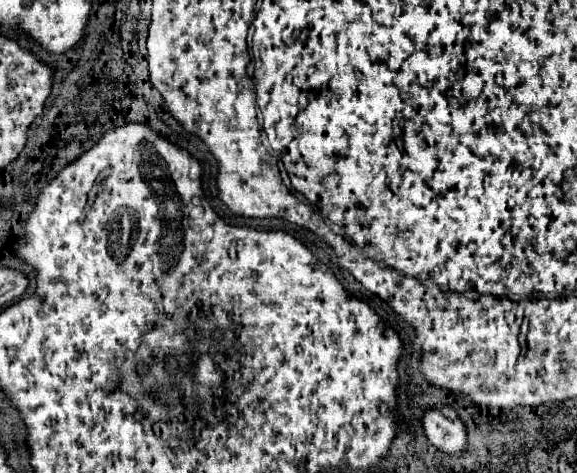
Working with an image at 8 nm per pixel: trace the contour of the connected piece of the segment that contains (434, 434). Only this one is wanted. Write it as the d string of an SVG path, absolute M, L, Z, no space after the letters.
M451 407L429 409L421 417L421 425L429 441L451 455L467 451L467 431Z

